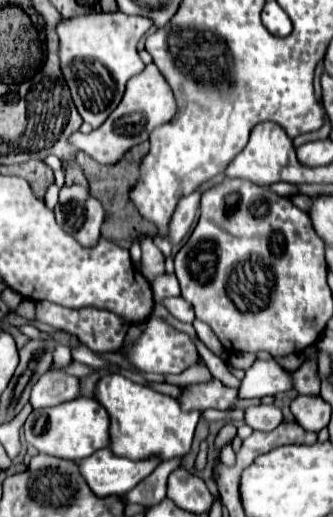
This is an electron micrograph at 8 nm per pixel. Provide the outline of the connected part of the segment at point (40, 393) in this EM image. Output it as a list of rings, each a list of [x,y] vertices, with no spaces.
[[[58,346],[54,350],[52,368],[36,382],[32,388],[30,402],[34,408],[46,408],[54,404],[62,404],[66,400],[74,400],[80,394],[80,380],[64,372],[66,366],[72,364],[72,352],[68,346]]]

